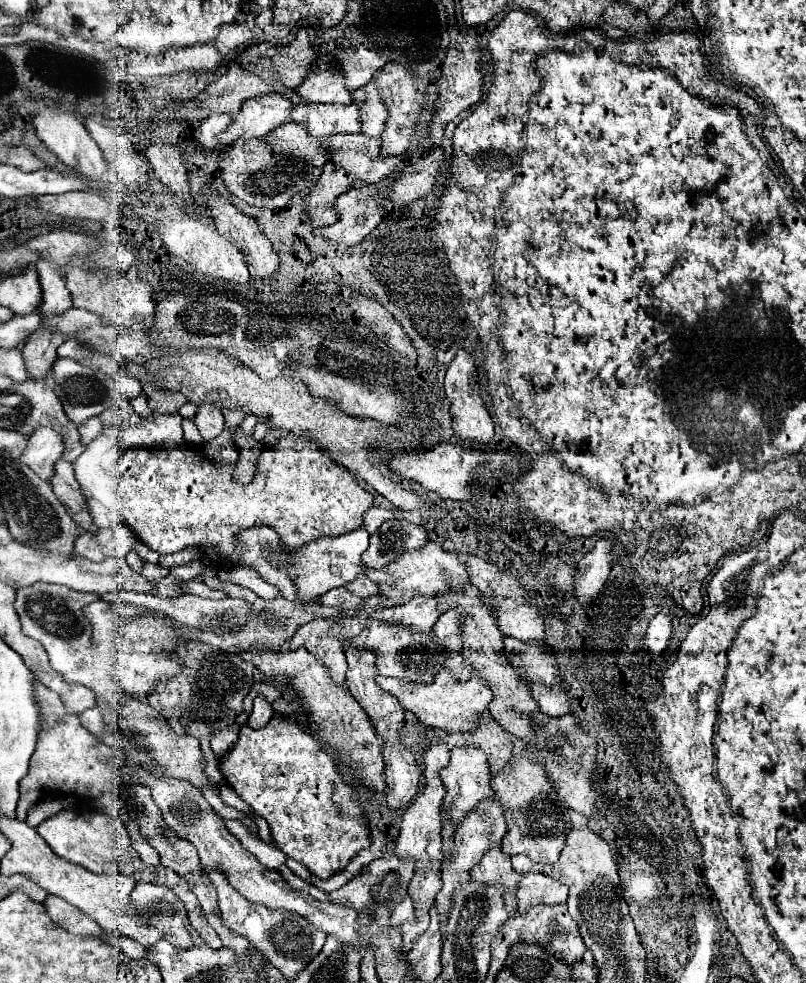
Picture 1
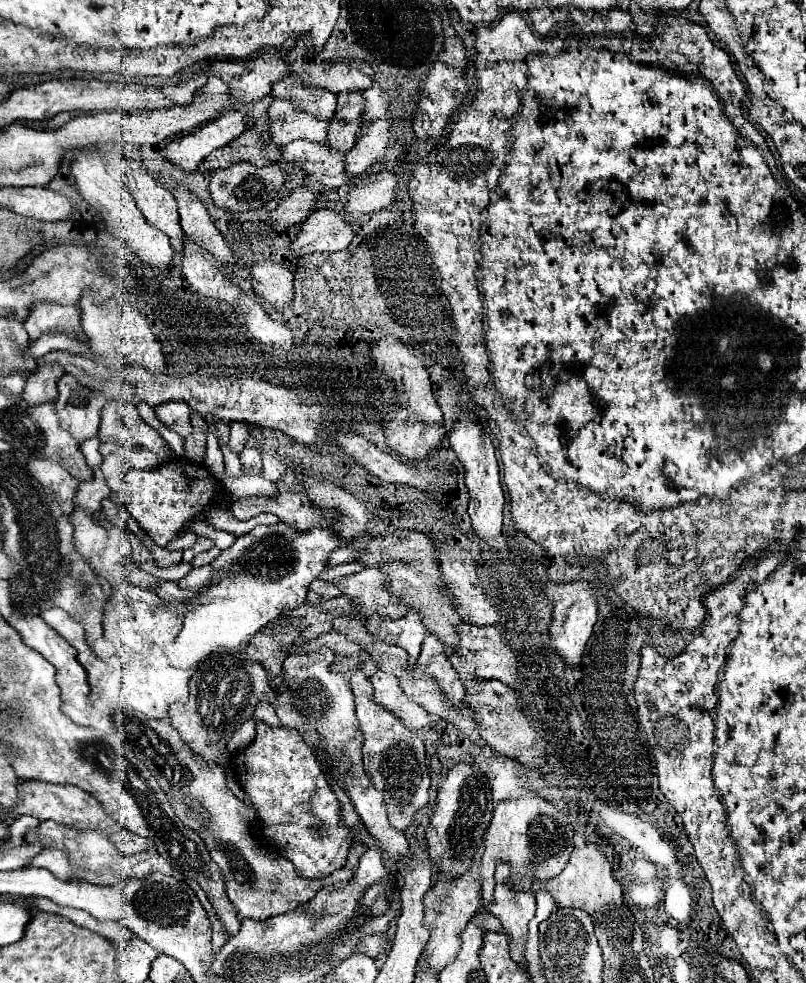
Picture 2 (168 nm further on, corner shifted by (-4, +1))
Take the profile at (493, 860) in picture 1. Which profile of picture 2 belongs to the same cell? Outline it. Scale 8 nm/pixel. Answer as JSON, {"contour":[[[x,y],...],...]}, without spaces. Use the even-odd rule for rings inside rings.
{"contour":[[[510,863],[496,865],[496,891],[494,901],[484,903],[484,909],[496,915],[510,939],[510,955],[516,963],[522,963],[524,943],[528,937],[528,921],[534,917],[536,903],[532,891],[514,891],[510,881]]]}

